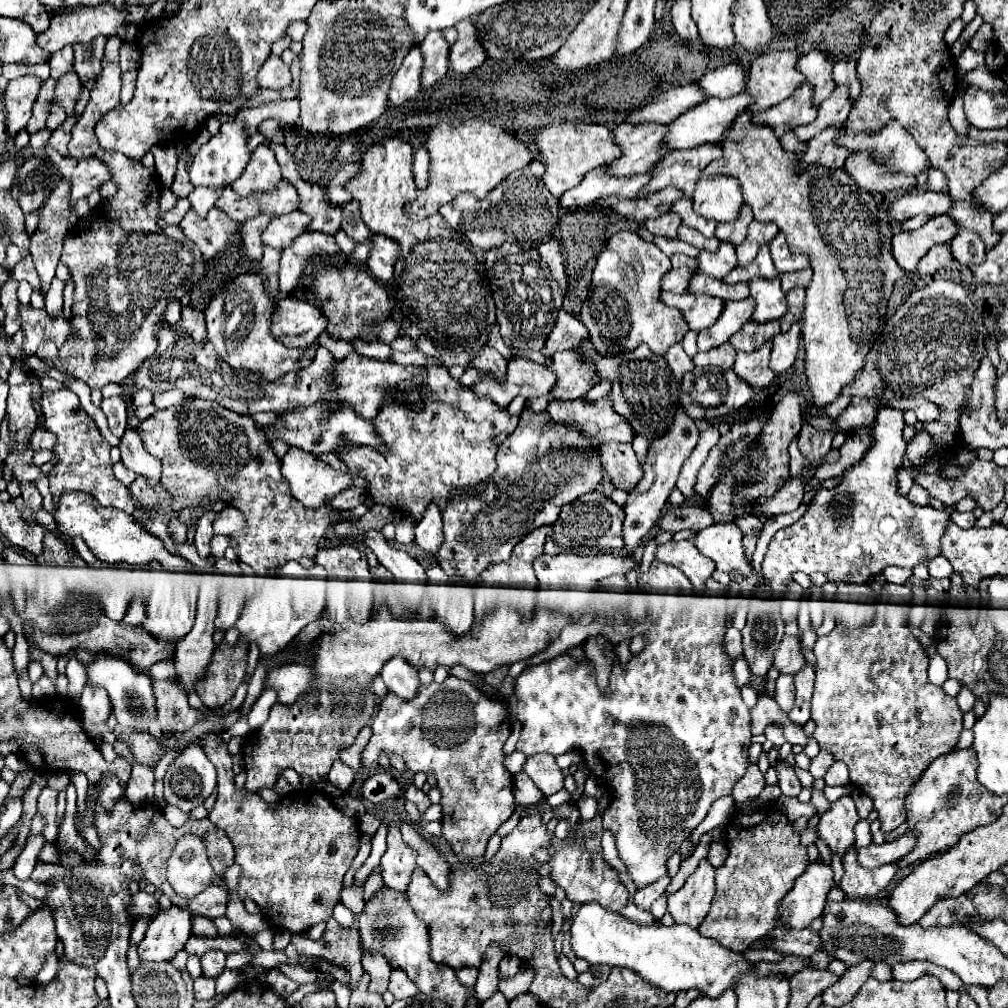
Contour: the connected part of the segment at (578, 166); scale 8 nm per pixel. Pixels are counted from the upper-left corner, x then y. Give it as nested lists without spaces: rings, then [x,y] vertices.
[[[582,121],[550,123],[546,127],[536,129],[534,135],[536,135],[538,151],[542,155],[542,163],[546,167],[542,181],[556,199],[570,187],[576,187],[588,171],[620,155],[620,147],[614,143],[612,133],[604,125],[596,125],[596,123],[582,123]]]

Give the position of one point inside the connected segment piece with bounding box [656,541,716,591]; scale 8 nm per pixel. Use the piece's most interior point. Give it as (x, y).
(685, 556)

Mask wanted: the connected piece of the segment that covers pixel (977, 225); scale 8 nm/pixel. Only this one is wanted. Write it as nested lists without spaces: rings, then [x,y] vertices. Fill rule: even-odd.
[[[954,201],[954,207],[952,211],[948,211],[948,217],[956,219],[960,227],[978,233],[988,249],[992,249],[992,245],[1000,240],[1000,233],[992,229],[992,213],[988,213],[986,209],[972,207],[970,201]]]

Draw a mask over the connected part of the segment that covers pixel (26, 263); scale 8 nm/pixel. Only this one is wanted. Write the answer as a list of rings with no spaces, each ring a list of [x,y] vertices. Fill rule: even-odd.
[[[26,255],[26,257],[12,269],[12,279],[16,279],[16,281],[26,279],[34,289],[40,289],[40,279],[38,279],[38,273],[36,273],[34,263],[32,263],[32,255]]]

